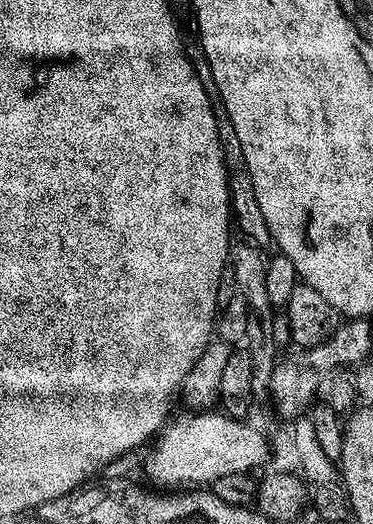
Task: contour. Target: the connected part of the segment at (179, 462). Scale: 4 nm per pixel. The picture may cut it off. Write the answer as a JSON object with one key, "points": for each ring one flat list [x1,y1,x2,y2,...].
{"points":[[193,414,190,420,179,419,173,426,172,424,160,435,159,446,150,455,149,471,152,476,161,484,167,484,169,488,178,486,205,486,210,482,223,478,224,476,236,476,248,473,248,468,264,469,265,463,269,460,269,444,265,441,265,436,257,428,248,428,241,424,240,419,228,414,213,416,217,414]]}

